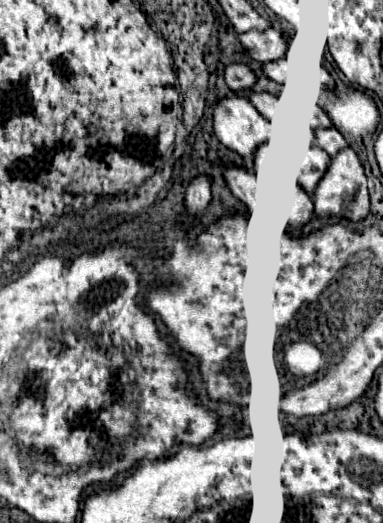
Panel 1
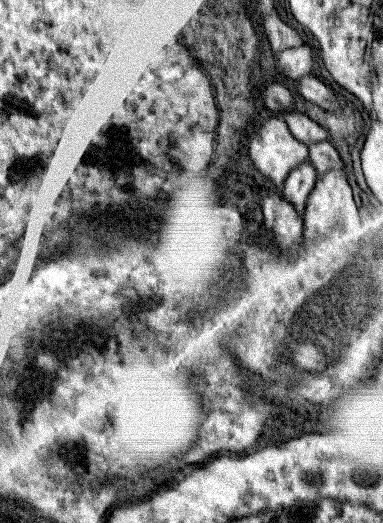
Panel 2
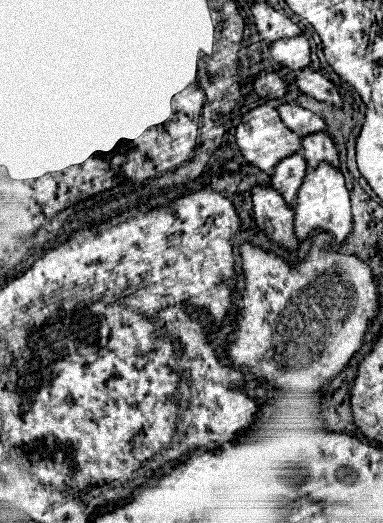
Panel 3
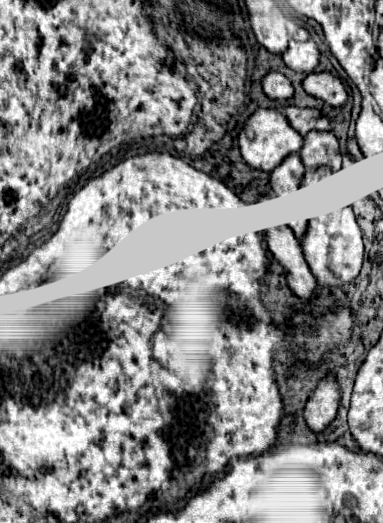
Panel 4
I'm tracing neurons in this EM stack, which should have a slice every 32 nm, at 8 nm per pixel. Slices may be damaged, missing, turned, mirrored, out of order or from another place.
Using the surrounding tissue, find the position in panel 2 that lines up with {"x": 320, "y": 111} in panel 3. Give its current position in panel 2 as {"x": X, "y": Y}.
{"x": 325, "y": 121}

